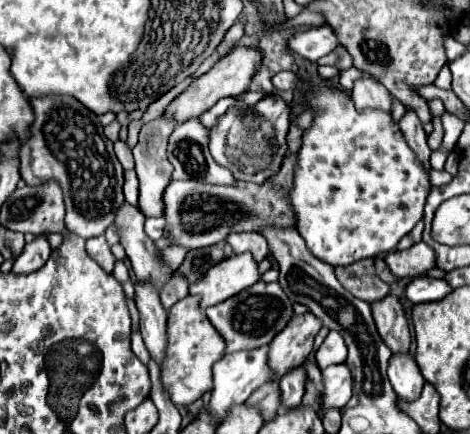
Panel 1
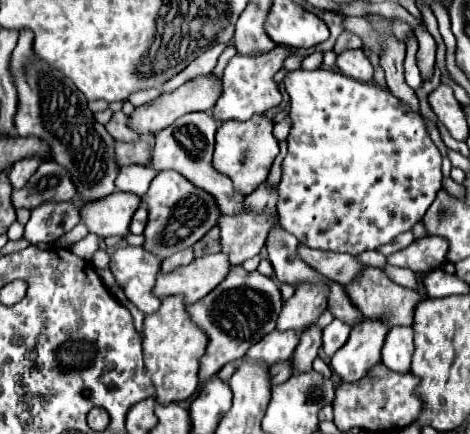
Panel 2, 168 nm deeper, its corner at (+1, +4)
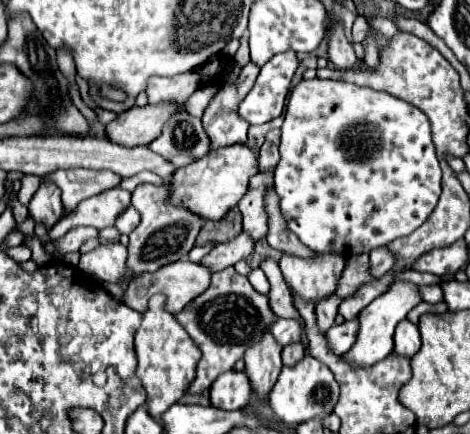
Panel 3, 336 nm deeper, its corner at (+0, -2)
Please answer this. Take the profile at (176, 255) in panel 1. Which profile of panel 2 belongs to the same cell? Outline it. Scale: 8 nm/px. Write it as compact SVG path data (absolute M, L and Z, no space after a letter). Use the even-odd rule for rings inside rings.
M124 246L110 256L108 266L128 300L132 300L144 314L158 310L160 298L152 294L152 288L160 270L160 260L154 254L144 248Z

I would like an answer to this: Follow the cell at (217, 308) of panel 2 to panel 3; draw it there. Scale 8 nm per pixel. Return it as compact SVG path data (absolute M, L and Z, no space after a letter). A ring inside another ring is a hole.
M235 268L215 272L209 290L205 290L203 296L195 298L195 302L189 302L179 314L175 314L175 318L203 352L197 364L197 376L187 392L207 390L213 384L213 380L219 374L229 372L235 366L235 362L243 358L245 350L259 342L277 320L269 306L269 298L259 294L251 286L249 278L237 274Z

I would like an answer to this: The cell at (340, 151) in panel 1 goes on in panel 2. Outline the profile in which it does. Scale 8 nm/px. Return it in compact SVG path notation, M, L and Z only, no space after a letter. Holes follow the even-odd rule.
M294 70L284 78L284 86L286 92L290 96L290 120L292 120L292 128L288 134L288 154L282 162L282 180L278 184L278 222L282 224L282 228L286 228L286 232L294 234L298 238L298 242L310 246L310 248L318 248L318 250L332 250L332 252L346 252L346 254L360 254L366 250L376 250L382 244L392 242L398 234L408 232L416 222L422 220L422 216L426 214L426 210L430 208L430 204L434 202L438 190L442 188L442 154L438 152L438 148L434 146L428 130L426 130L426 122L420 114L416 114L406 102L396 100L396 96L386 90L380 88L376 84L366 84L366 82L358 82L350 76L340 74L338 70Z

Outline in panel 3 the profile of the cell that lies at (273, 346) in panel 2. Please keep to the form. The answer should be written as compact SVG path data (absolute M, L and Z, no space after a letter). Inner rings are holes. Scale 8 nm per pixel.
M277 318L275 326L271 326L271 334L273 338L277 340L277 344L281 344L283 348L293 344L293 342L299 342L299 336L301 336L301 326L297 320L285 320L285 318Z

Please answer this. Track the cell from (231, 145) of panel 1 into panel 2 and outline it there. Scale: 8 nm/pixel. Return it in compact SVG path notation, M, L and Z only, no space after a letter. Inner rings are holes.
M252 116L252 120L246 122L238 120L222 122L222 126L218 128L212 164L214 168L218 168L218 172L230 176L234 192L242 192L242 196L248 196L266 180L272 160L278 154L278 142L272 136L272 126L274 124L266 116Z

